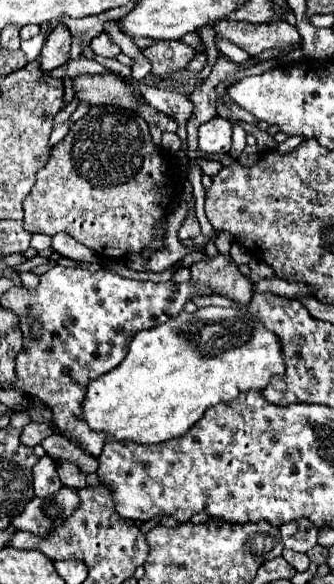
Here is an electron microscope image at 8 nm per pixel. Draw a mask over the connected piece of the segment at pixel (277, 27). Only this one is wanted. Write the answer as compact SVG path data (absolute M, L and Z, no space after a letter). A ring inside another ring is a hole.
M224 19L224 23L216 23L214 29L218 35L244 49L250 57L258 57L266 49L284 51L302 41L296 27L286 21L252 25L252 23Z

